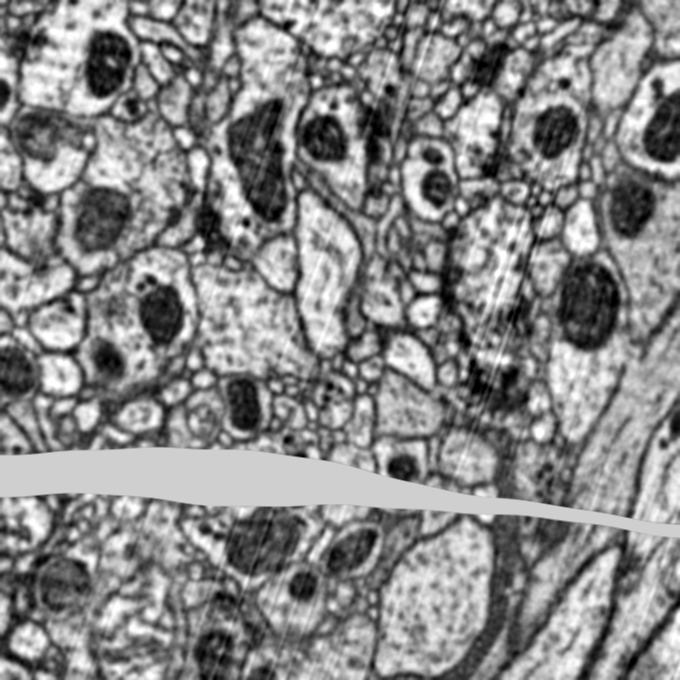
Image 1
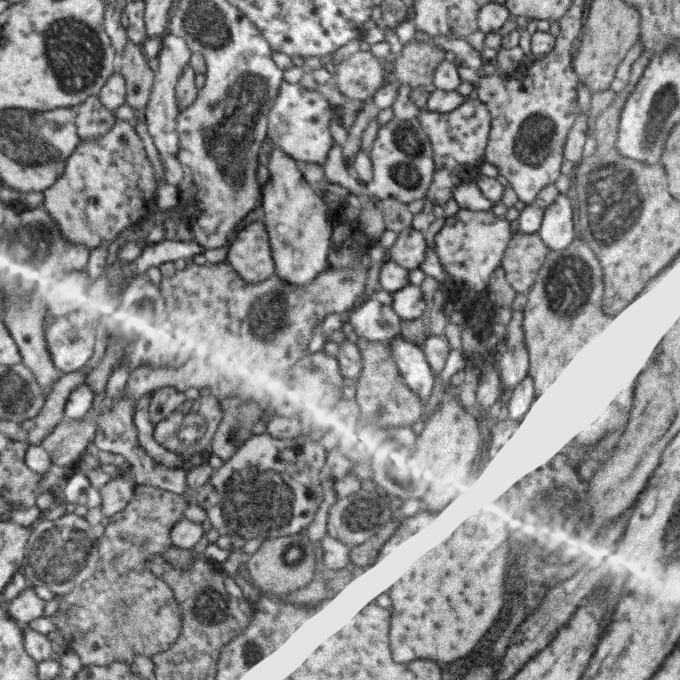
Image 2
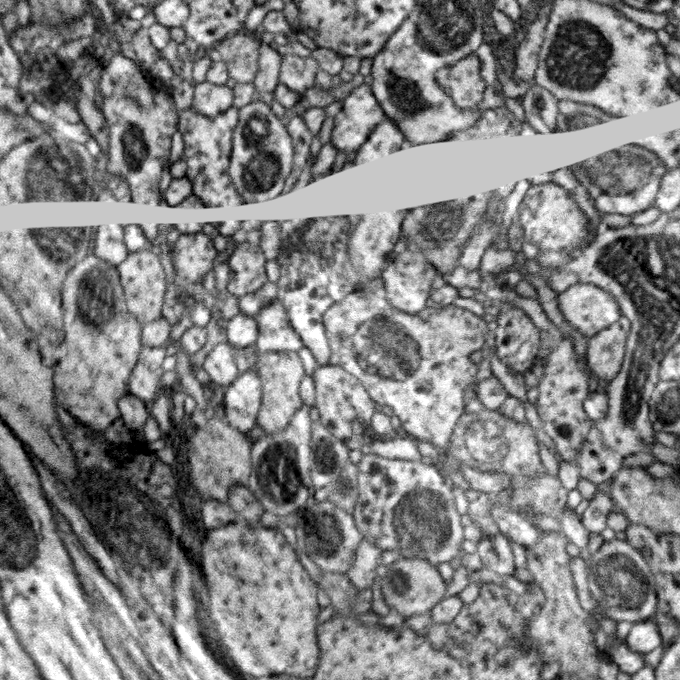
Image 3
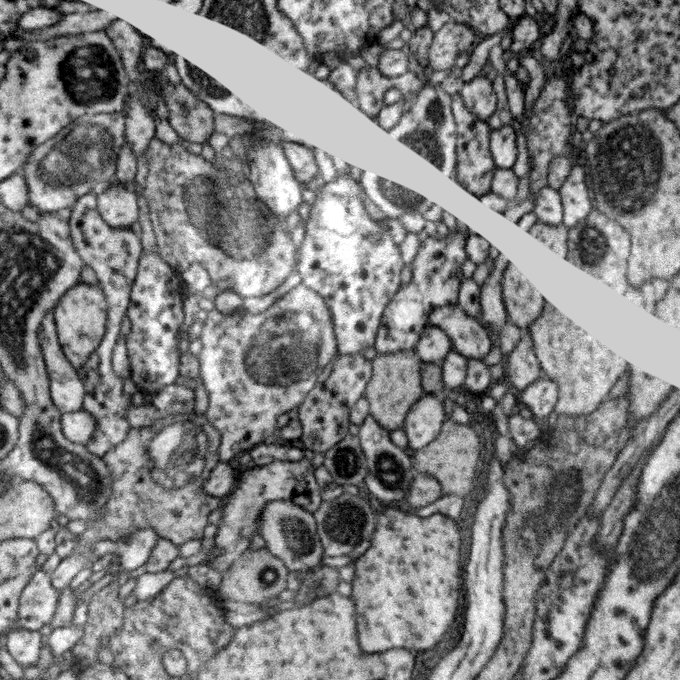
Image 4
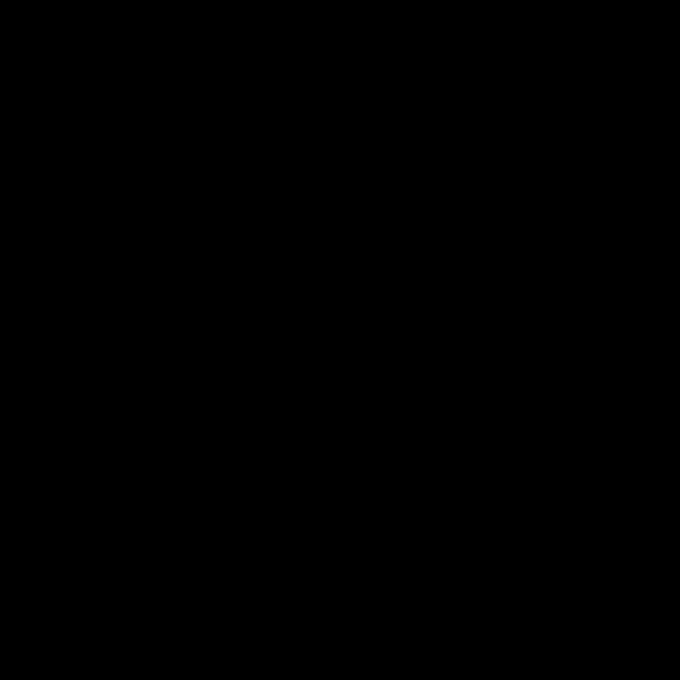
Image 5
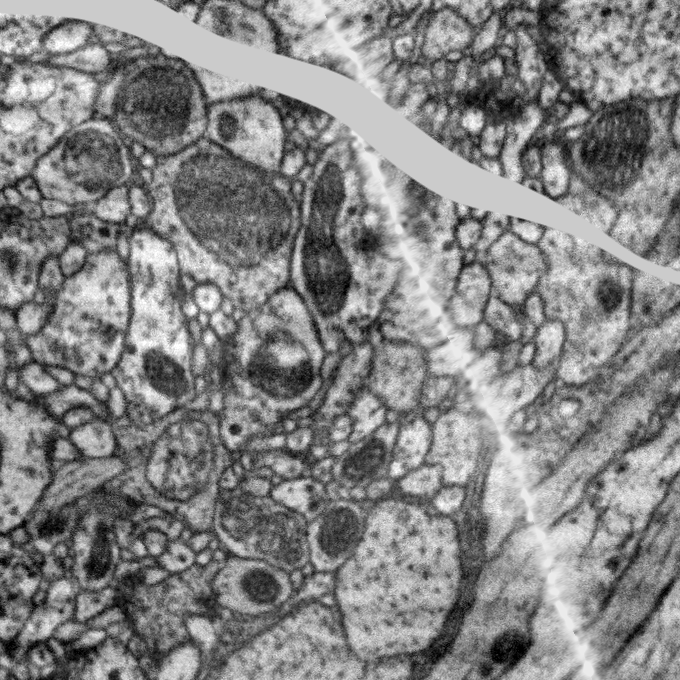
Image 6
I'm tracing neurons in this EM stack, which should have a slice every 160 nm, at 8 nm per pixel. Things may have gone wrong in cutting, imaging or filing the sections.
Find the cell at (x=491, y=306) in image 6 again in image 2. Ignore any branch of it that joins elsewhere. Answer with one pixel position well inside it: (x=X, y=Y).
(x=531, y=110)

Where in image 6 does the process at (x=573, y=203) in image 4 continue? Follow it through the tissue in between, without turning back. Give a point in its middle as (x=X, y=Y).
(x=553, y=173)

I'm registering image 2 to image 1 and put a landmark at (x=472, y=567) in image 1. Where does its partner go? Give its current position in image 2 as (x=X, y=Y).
(x=490, y=564)

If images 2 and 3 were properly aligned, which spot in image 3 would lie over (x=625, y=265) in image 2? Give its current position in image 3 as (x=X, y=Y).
(x=38, y=296)

